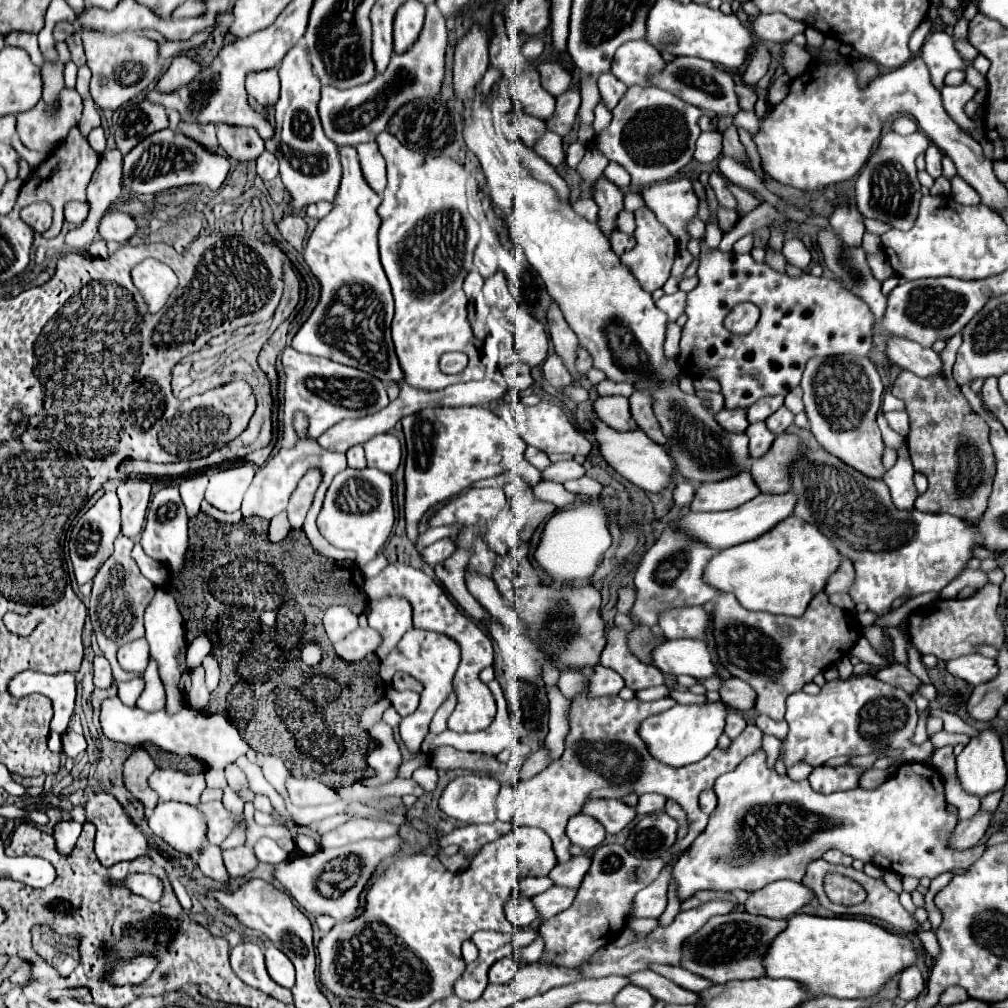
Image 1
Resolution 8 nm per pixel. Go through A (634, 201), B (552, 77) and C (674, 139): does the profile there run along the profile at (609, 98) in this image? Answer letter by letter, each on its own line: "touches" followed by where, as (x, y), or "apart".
A: apart
B: apart
C: touches (619, 99)

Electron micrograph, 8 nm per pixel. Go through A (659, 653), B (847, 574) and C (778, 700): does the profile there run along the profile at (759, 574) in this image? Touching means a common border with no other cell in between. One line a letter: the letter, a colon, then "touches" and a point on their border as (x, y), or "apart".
A: apart
B: touches (832, 574)
C: touches (767, 611)

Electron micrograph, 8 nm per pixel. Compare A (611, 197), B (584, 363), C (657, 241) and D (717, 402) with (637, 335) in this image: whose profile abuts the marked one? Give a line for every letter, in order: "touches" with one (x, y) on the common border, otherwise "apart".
A: touches (601, 230)
B: touches (588, 353)
C: touches (633, 275)
D: touches (704, 404)

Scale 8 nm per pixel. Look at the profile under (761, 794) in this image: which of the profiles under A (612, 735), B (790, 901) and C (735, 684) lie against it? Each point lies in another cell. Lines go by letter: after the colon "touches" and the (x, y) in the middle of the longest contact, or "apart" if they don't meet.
A: touches (735, 767)
B: touches (776, 880)
C: apart

